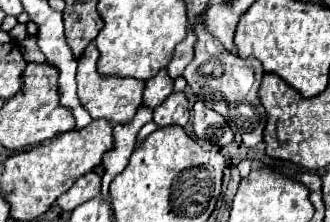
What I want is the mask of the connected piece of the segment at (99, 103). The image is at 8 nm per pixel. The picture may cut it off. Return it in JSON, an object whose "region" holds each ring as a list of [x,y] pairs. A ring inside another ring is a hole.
{"region":[[[90,42],[88,48],[84,50],[82,58],[78,58],[78,98],[84,104],[84,108],[90,112],[92,118],[106,118],[112,124],[124,124],[130,122],[142,104],[142,92],[146,82],[138,78],[120,78],[120,76],[104,76],[96,70],[96,60],[98,60],[98,50],[96,44]]]}

